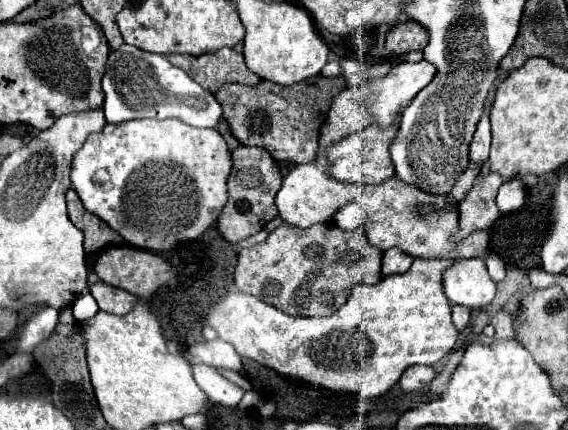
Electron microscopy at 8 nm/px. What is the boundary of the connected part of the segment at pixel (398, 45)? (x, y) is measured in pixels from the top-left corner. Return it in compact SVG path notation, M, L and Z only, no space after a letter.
M412 20L394 24L386 34L386 52L392 56L402 56L410 50L424 50L426 44L428 44L426 28Z

